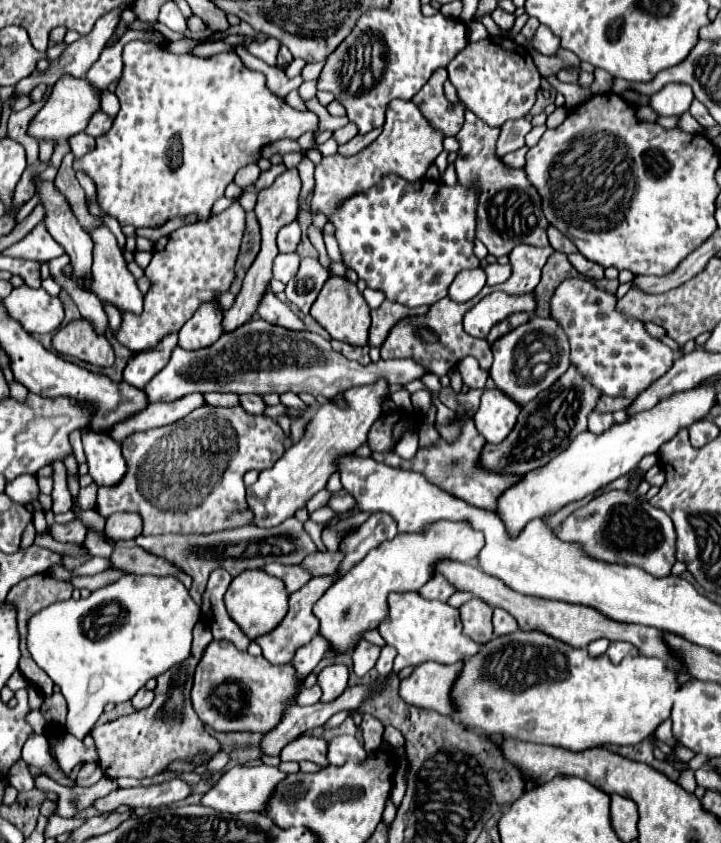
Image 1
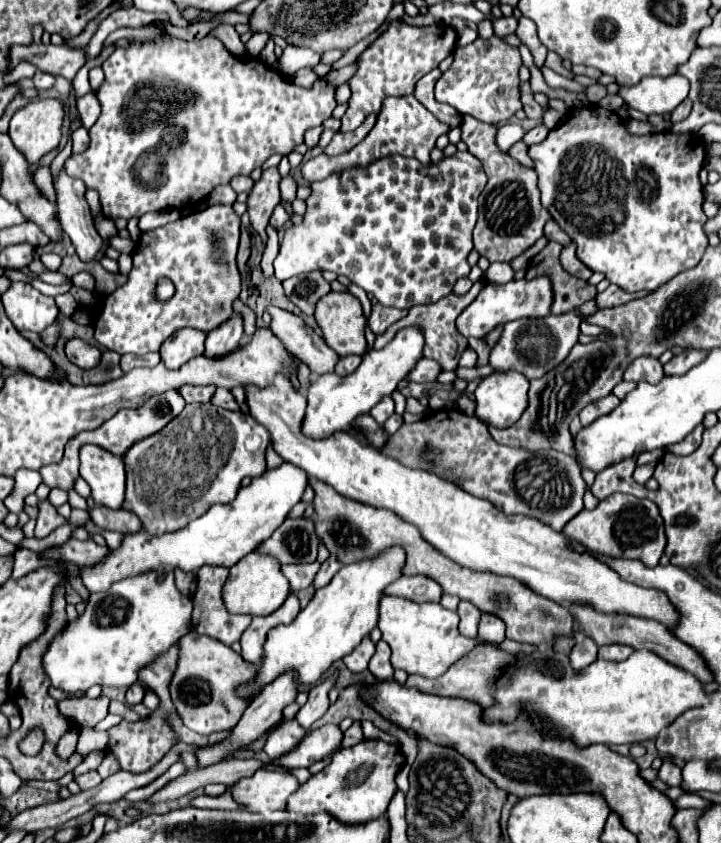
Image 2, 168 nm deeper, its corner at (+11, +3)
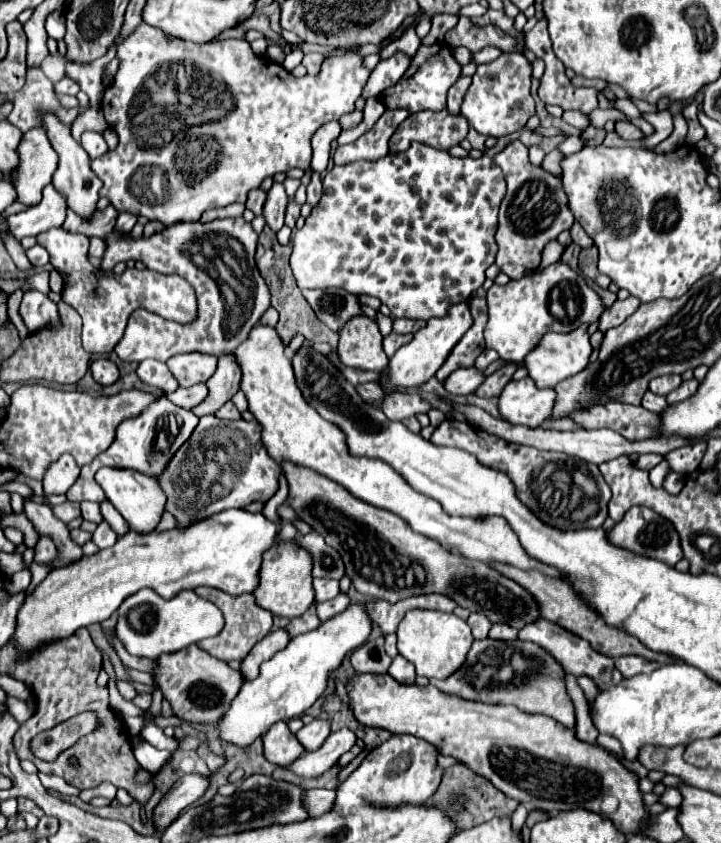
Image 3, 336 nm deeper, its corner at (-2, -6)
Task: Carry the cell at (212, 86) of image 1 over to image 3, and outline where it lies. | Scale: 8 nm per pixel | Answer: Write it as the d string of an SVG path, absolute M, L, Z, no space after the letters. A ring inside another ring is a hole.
M141 23L117 47L119 69L113 77L113 83L105 89L101 109L107 125L117 131L119 145L115 151L109 151L101 159L95 159L91 167L103 181L99 195L107 197L117 211L145 215L147 219L157 219L165 225L173 225L177 221L199 221L203 211L207 209L227 207L231 203L245 203L247 193L251 189L257 189L265 177L285 173L293 167L307 169L311 163L311 137L315 135L315 131L321 125L335 121L345 113L351 113L355 101L361 97L363 85L371 75L371 71L363 65L363 55L353 51L325 59L317 75L295 77L283 65L255 55L247 41L225 39L207 45L185 41L167 43L163 35L155 39L155 33L161 31ZM179 51L181 57L183 53L187 55L181 61L175 61L173 57ZM173 67L197 67L211 77L199 77L197 69L191 69L193 75L181 81L177 79L177 69L173 71ZM207 149L209 155L223 155L213 169L209 169L209 161L205 159L205 169L191 171L189 167L189 171L185 173L177 171L177 155L199 155L199 151L203 153ZM155 175L161 175L161 183L167 185L167 189L151 191L151 181L155 179Z

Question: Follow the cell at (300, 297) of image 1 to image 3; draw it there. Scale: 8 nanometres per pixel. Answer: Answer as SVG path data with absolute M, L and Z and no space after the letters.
M303 289L303 297L317 317L333 331L339 331L353 315L363 313L357 295L341 289Z

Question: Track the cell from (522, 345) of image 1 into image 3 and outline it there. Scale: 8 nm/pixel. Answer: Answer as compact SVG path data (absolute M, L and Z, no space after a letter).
M581 325L579 329L563 335L563 333L547 333L541 343L525 357L525 365L529 371L529 377L533 377L533 381L539 387L555 387L557 383L561 383L563 379L583 371L589 363L591 357L591 343L589 343L589 335L587 335L587 325Z

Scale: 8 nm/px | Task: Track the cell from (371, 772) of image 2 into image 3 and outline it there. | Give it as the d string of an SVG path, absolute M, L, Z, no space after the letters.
M393 735L389 741L377 745L359 767L341 783L333 811L345 811L357 801L369 801L373 805L397 807L403 803L425 803L439 787L443 769L437 763L437 747L417 739L413 735Z

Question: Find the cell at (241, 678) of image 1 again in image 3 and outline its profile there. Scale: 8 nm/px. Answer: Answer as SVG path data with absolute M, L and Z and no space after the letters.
M197 645L185 647L177 653L161 655L161 659L155 661L157 667L151 673L155 687L161 689L163 697L171 703L175 715L189 723L207 723L207 725L217 723L229 709L231 699L239 693L245 681L241 671L231 669L225 661L211 657Z

